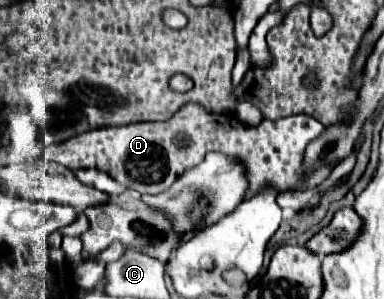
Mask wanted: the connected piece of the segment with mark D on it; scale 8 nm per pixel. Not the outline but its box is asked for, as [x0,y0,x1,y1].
[43,103,325,197]

